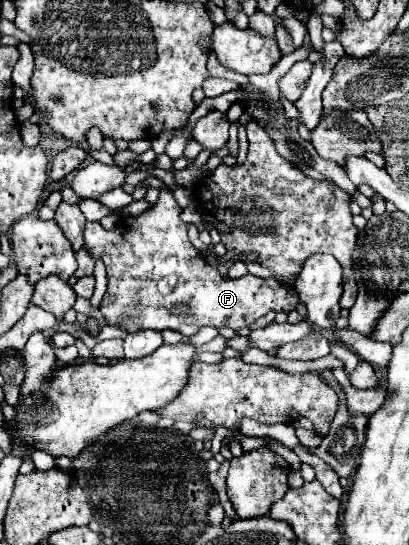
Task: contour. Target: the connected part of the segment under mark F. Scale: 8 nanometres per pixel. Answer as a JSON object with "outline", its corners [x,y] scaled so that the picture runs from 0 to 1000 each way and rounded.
{"outline":[[[394,343],[389,369],[350,387],[340,398],[301,398],[286,417],[259,422],[247,409],[210,409],[205,446],[227,473],[247,473],[262,490],[262,534],[247,552],[247,574],[271,600],[335,611],[345,604],[403,607],[423,604],[452,618],[477,615],[491,600],[565,600],[594,604],[643,582],[653,571],[716,571],[731,556],[721,530],[692,527],[672,512],[638,512],[623,505],[594,505],[584,512],[540,508],[540,501],[487,468],[457,435],[457,409],[443,402],[447,380],[428,369],[413,347]]]}

